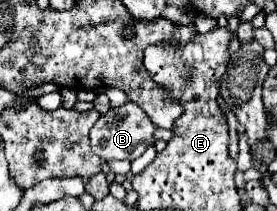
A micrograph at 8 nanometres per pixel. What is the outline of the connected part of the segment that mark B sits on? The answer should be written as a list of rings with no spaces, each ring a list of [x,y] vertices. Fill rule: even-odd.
[[[127,102],[107,114],[101,114],[91,128],[91,150],[103,160],[135,160],[153,144],[153,132],[157,126],[149,122],[149,116],[133,102]]]

